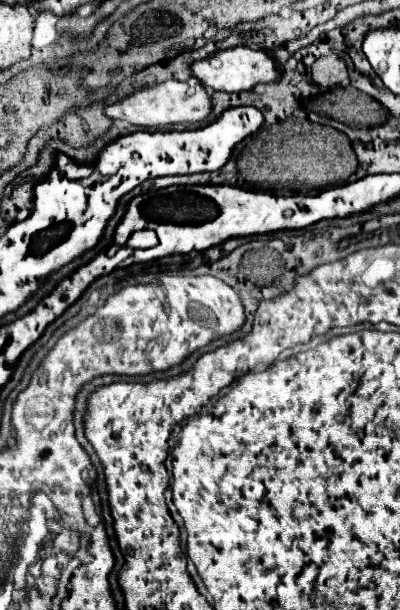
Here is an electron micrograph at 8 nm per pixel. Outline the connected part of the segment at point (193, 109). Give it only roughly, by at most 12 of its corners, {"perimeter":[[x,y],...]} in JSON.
{"perimeter":[[168,80],[106,106],[144,128],[202,122],[212,96]]}

